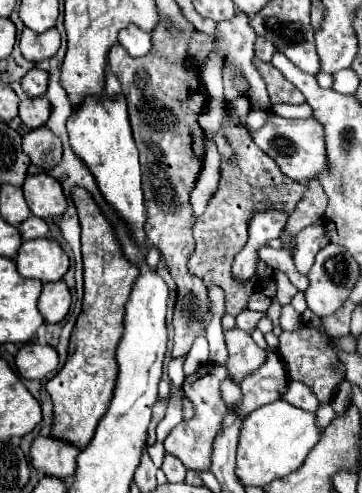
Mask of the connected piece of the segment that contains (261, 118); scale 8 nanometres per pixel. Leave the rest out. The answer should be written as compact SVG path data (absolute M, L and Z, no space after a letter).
M250 110L246 124L250 130L258 130L260 126L264 126L268 122L270 116L272 116L272 110Z

